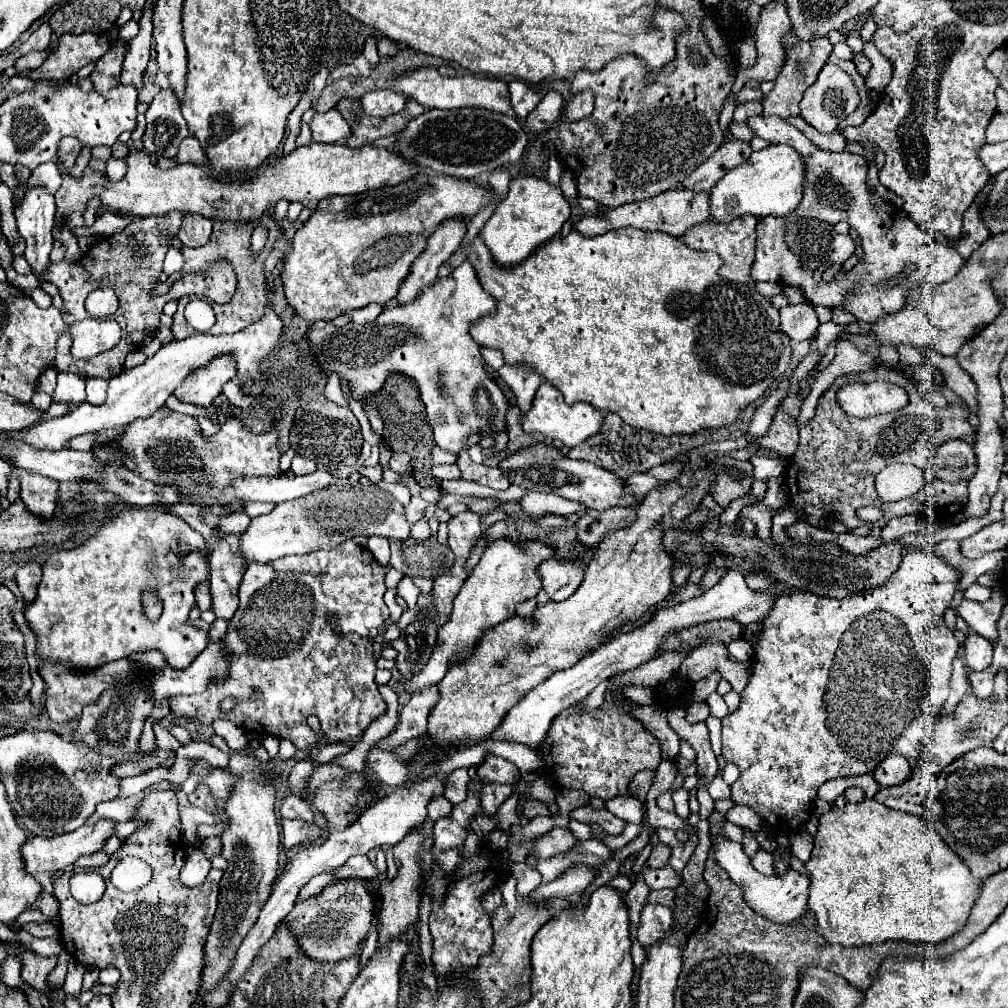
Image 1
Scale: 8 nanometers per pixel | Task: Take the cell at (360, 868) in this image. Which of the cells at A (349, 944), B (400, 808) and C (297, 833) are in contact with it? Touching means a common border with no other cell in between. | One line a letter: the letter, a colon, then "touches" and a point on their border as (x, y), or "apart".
A: touches (350, 878)
B: touches (349, 859)
C: apart

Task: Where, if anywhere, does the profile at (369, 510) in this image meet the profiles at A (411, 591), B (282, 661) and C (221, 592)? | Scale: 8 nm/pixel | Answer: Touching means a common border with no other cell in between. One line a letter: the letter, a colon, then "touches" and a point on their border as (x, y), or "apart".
A: apart
B: touches (289, 555)
C: touches (239, 550)

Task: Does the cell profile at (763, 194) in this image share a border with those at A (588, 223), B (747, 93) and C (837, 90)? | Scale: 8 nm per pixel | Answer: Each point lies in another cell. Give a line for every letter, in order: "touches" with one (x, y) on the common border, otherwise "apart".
A: touches (709, 205)
B: apart
C: apart

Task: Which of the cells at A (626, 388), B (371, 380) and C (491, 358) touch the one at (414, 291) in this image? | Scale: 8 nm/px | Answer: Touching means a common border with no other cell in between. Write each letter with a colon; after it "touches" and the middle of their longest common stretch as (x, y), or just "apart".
A: touches (453, 253)
B: touches (419, 294)
C: apart

